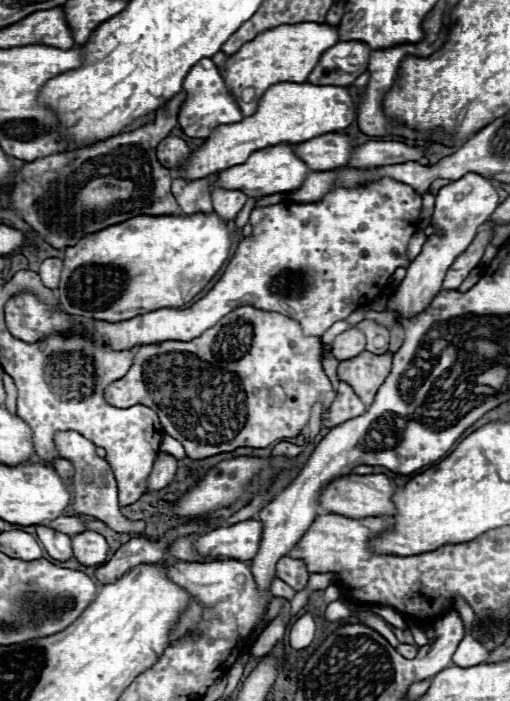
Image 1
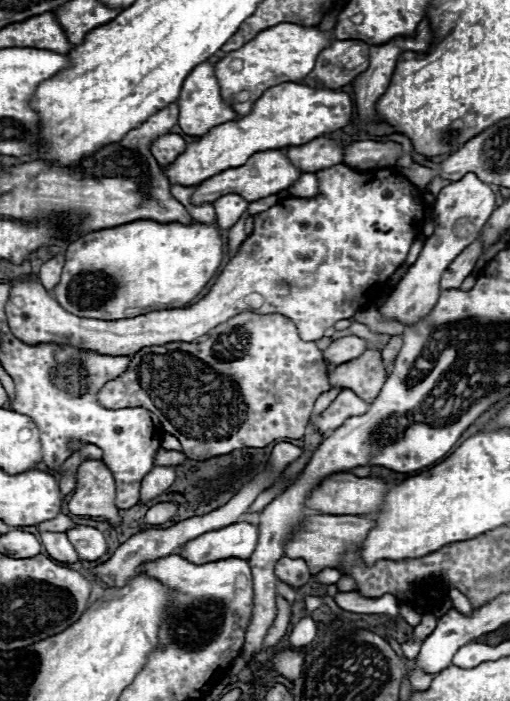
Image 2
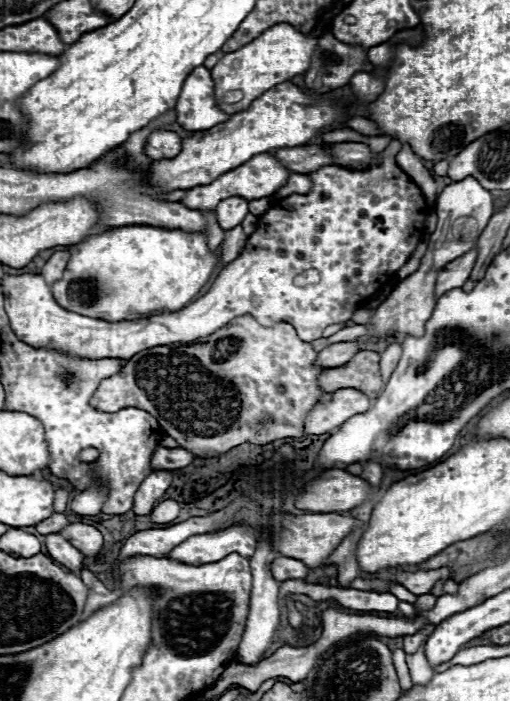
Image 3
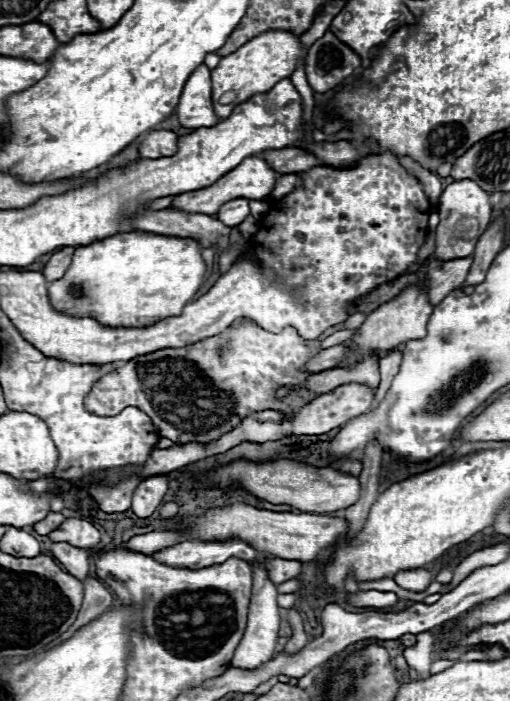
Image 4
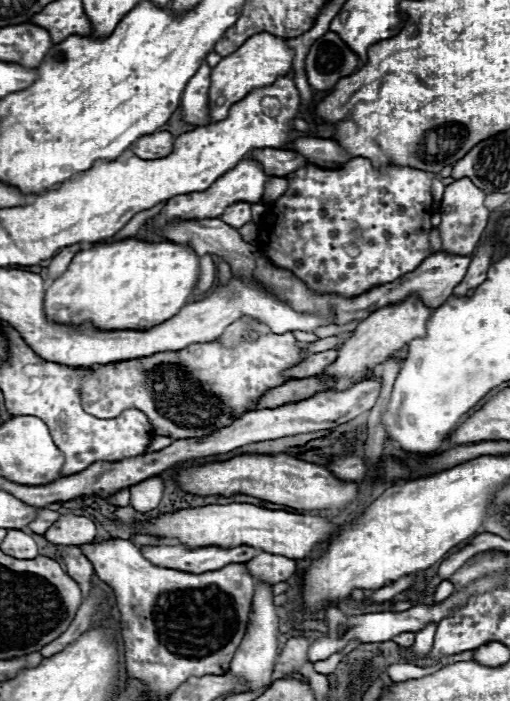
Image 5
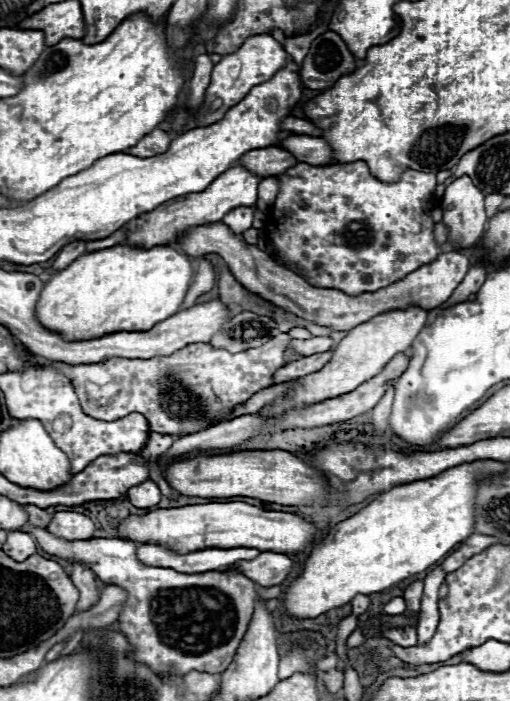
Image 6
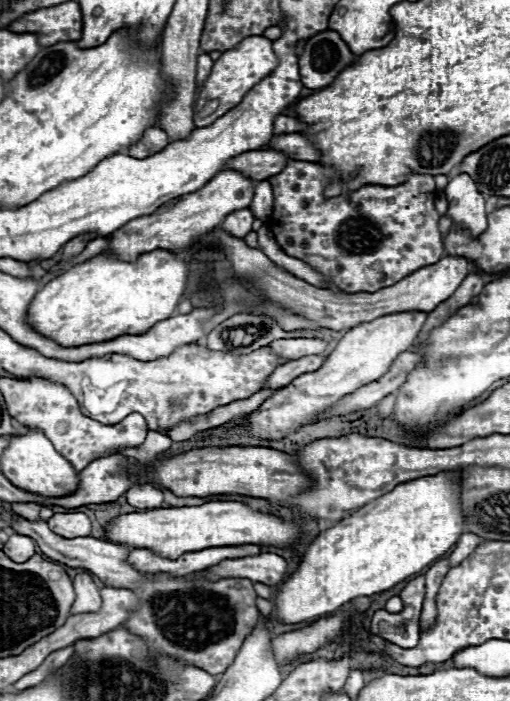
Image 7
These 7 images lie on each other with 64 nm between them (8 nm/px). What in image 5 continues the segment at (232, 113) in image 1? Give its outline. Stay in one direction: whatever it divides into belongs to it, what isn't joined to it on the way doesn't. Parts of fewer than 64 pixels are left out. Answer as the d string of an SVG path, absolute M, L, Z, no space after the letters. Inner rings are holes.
M202 62L198 72L188 80L182 94L182 120L192 126L208 126L210 108L208 108L208 88L210 88L210 66Z

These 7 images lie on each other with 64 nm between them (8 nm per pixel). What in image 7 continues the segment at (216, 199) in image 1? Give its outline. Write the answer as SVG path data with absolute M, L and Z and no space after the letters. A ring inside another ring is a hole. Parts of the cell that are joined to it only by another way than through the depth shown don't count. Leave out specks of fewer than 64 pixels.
M244 208L244 210L234 210L232 214L228 214L220 228L226 228L226 232L230 232L232 236L244 238L252 230L252 222L254 222L254 214L248 208Z

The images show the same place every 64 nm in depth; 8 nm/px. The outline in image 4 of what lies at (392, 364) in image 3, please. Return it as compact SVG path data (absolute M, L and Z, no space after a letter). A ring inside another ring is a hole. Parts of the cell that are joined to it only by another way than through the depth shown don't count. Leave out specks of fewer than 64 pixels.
M398 348L390 350L386 356L382 356L382 358L380 358L380 374L382 374L382 382L380 382L378 390L376 390L374 406L372 406L372 408L376 408L376 406L378 406L378 402L382 400L382 396L384 396L384 394L386 394L386 390L390 388L390 380L392 380L392 378L394 378L394 374L398 372L400 362L402 362L402 352L400 352Z

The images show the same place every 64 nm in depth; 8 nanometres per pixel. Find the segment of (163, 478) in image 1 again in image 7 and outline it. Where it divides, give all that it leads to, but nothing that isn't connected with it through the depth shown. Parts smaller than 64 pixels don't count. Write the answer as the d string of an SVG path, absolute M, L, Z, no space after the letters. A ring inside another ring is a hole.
M136 484L126 492L126 500L130 506L146 510L146 508L158 508L164 502L164 496L152 484L142 484L142 486Z

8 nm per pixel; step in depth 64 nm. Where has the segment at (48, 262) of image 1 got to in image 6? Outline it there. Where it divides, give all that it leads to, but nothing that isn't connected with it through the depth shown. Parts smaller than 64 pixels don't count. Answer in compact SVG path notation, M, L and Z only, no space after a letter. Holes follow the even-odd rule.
M74 242L74 244L68 244L60 250L60 254L56 256L54 264L52 264L52 270L54 272L62 272L70 262L74 262L80 254L86 252L86 242Z

